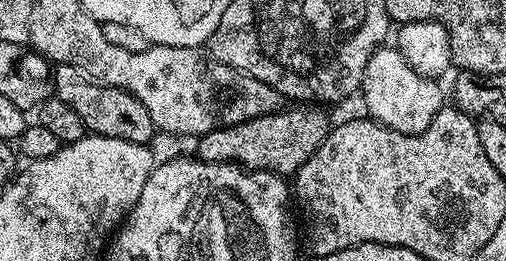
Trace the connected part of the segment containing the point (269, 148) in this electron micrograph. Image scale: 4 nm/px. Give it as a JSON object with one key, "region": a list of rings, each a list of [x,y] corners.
{"region":[[[291,105],[288,111],[280,109],[272,115],[262,115],[249,121],[241,121],[237,125],[218,127],[194,140],[194,154],[203,163],[237,163],[249,171],[271,171],[274,175],[291,177],[301,169],[301,165],[305,165],[305,161],[309,161],[309,157],[313,157],[313,153],[317,153],[317,149],[331,132],[333,120],[323,111],[326,110],[319,105]]]}

